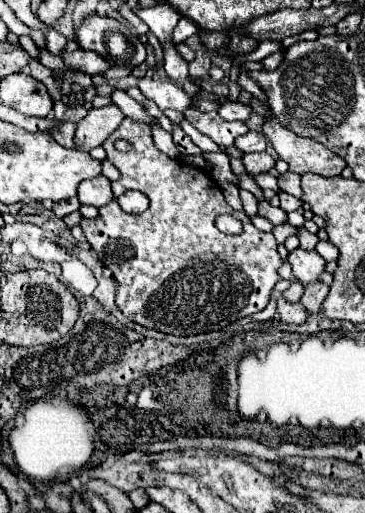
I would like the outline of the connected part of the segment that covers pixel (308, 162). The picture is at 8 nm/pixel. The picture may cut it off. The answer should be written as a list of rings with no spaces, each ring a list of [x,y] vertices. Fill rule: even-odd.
[[[275,116],[263,124],[263,134],[271,140],[279,158],[289,164],[289,170],[297,174],[313,172],[319,176],[339,176],[347,166],[341,156],[325,148],[323,144],[301,138],[295,132],[283,128]]]

